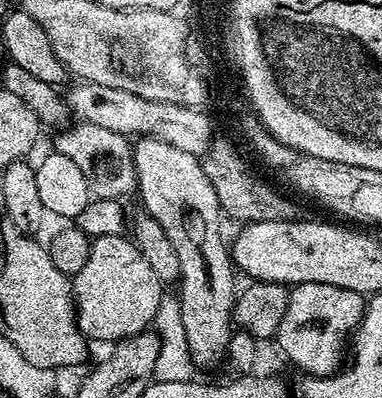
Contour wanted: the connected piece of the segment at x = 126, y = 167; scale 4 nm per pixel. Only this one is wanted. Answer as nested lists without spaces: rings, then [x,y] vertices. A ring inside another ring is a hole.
[[[80,121],[56,132],[52,150],[58,155],[75,161],[75,166],[87,177],[90,192],[98,199],[118,199],[137,191],[137,170],[133,160],[133,143],[111,129],[99,129]],[[74,126],[74,127],[73,127]]]

